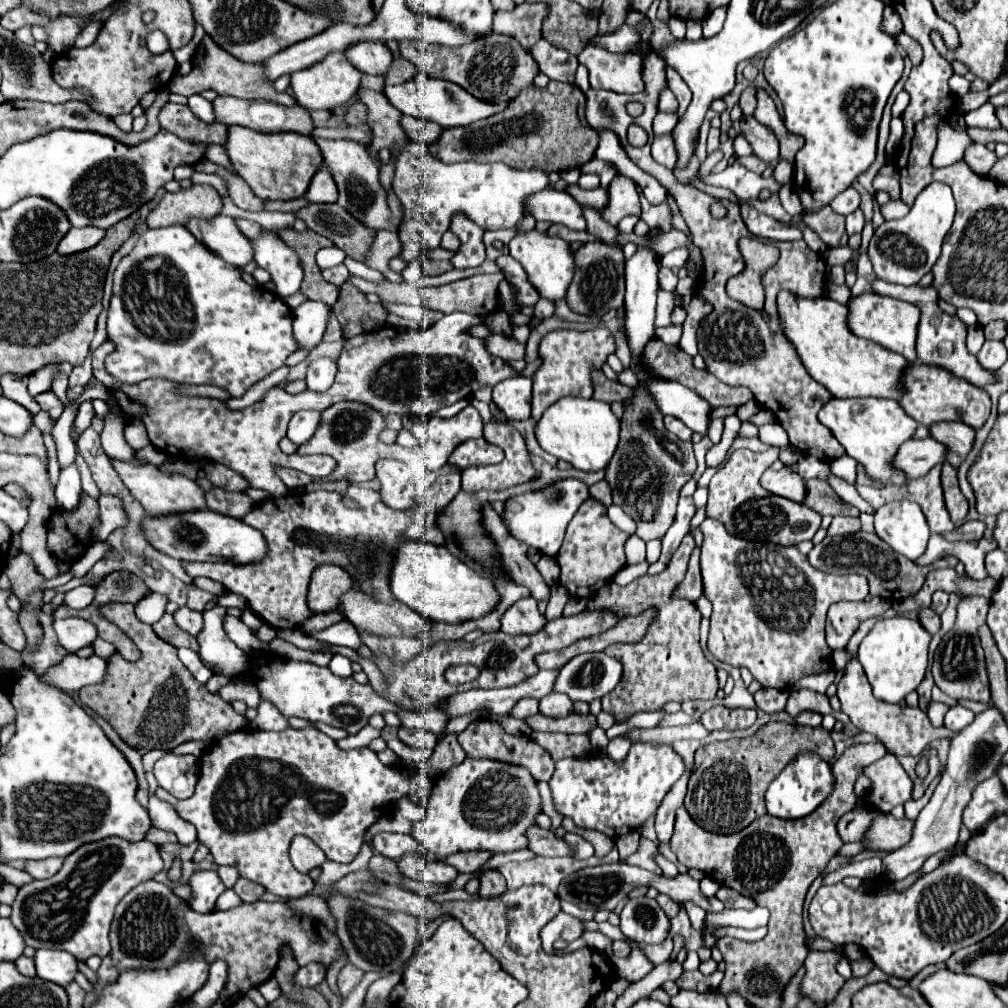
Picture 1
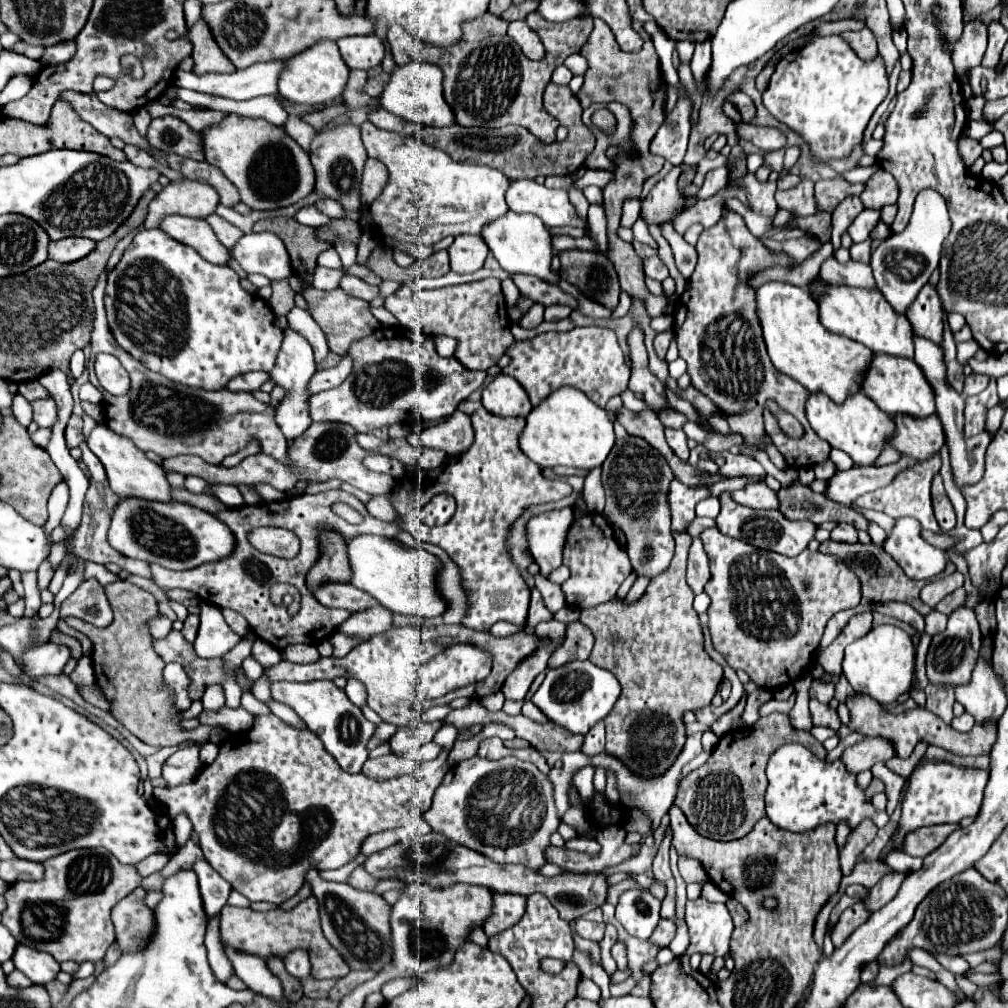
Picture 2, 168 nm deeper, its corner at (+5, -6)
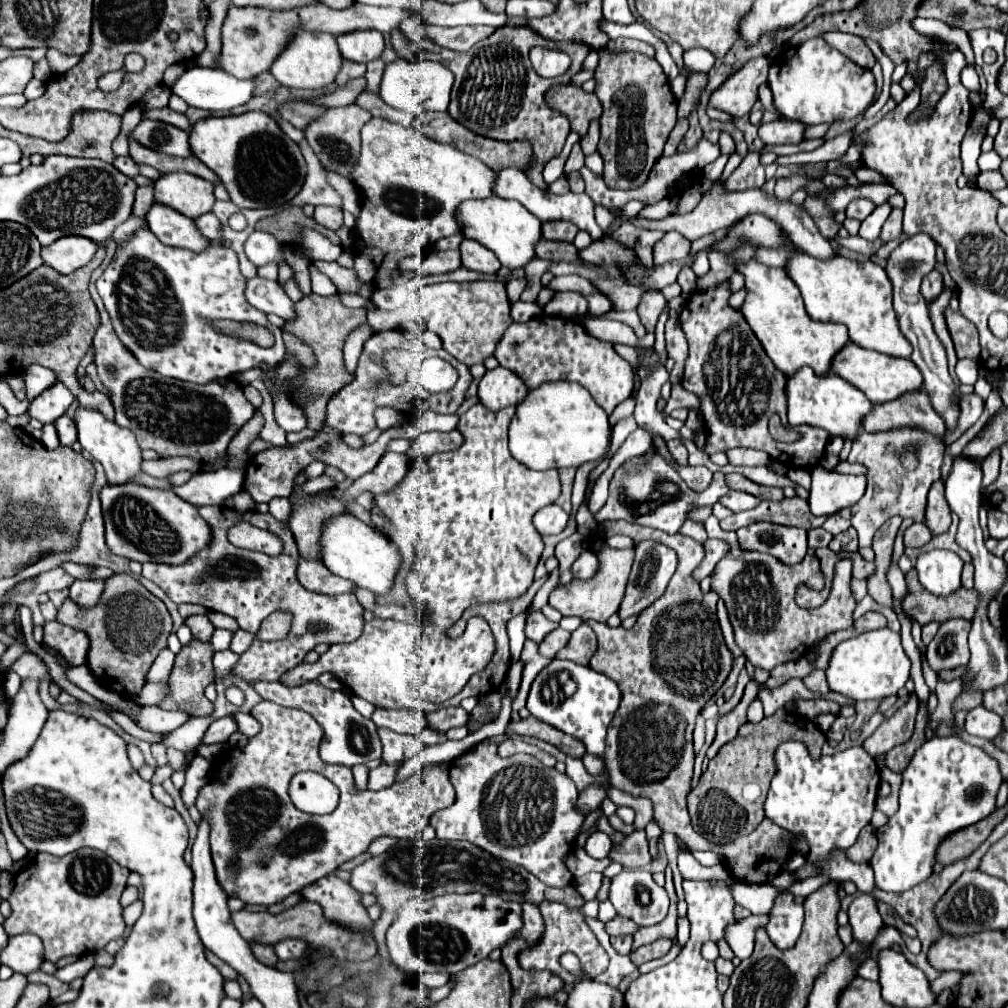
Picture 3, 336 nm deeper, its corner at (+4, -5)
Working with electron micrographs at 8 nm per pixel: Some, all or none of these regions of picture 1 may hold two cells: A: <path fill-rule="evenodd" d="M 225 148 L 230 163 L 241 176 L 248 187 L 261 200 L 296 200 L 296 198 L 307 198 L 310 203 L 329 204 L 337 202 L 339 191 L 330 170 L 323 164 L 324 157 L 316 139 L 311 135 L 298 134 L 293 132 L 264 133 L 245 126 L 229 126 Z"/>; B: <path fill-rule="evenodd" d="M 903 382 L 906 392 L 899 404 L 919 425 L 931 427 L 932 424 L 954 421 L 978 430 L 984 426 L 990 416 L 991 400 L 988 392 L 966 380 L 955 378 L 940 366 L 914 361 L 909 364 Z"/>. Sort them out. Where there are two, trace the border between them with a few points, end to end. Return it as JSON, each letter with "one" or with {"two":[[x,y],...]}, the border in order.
{"A":{"two":[[322,164],[311,177],[305,191],[305,196]]},"B":"one"}

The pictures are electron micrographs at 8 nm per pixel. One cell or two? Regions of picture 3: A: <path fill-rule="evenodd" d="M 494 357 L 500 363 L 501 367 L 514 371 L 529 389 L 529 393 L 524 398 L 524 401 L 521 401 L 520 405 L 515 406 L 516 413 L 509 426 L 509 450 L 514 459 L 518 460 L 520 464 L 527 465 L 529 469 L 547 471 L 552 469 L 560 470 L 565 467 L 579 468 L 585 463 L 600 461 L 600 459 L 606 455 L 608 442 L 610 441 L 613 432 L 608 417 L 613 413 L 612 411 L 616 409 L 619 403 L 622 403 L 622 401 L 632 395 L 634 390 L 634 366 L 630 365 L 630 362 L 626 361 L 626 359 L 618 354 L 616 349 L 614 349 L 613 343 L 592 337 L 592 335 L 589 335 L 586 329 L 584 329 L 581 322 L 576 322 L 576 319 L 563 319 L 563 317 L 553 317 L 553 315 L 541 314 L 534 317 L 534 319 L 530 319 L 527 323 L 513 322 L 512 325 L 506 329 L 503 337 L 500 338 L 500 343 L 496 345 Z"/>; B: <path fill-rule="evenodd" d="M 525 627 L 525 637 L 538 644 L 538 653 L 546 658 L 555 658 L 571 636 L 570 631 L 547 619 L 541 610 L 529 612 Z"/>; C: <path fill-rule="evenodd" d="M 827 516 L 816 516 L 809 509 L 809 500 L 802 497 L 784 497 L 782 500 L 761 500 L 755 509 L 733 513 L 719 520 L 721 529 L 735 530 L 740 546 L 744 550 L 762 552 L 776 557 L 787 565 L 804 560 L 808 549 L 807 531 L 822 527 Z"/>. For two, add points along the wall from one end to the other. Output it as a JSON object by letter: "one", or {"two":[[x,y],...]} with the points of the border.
{"A":{"two":[[529,390],[543,382],[556,380],[576,382],[589,392],[592,399],[608,416]]},"B":{"two":[[558,627],[553,628],[540,644]]},"C":{"two":[[735,530],[755,520],[765,519],[778,524],[801,527],[806,532]]}}

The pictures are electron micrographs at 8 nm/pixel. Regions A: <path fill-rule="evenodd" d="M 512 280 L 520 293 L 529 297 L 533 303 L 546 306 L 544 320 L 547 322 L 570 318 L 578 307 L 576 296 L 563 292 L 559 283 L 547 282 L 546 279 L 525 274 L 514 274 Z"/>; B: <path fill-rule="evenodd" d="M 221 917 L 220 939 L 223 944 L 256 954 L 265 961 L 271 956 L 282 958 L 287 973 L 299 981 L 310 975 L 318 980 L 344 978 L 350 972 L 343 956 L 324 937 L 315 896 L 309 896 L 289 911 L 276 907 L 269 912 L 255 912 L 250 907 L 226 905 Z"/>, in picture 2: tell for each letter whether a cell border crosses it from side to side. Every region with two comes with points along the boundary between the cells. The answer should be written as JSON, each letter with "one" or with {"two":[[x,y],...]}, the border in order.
{"A":{"two":[[546,307],[552,303],[562,302],[574,310]]},"B":{"two":[[284,958],[291,949],[303,949],[308,955],[309,971],[311,974]]}}

